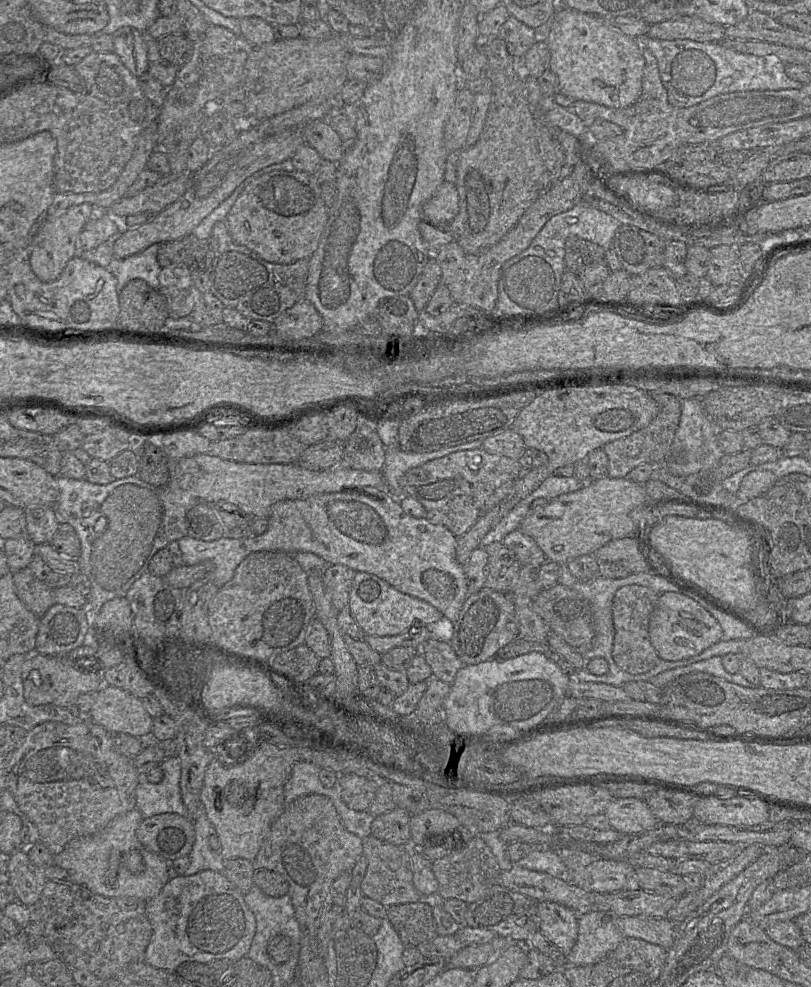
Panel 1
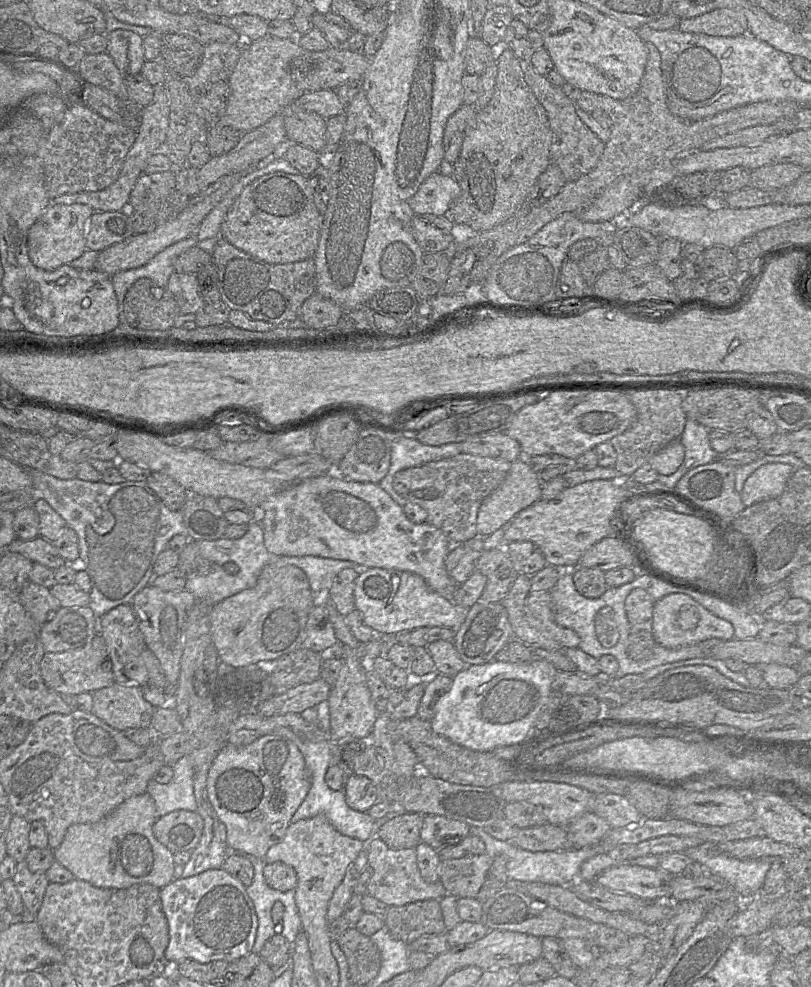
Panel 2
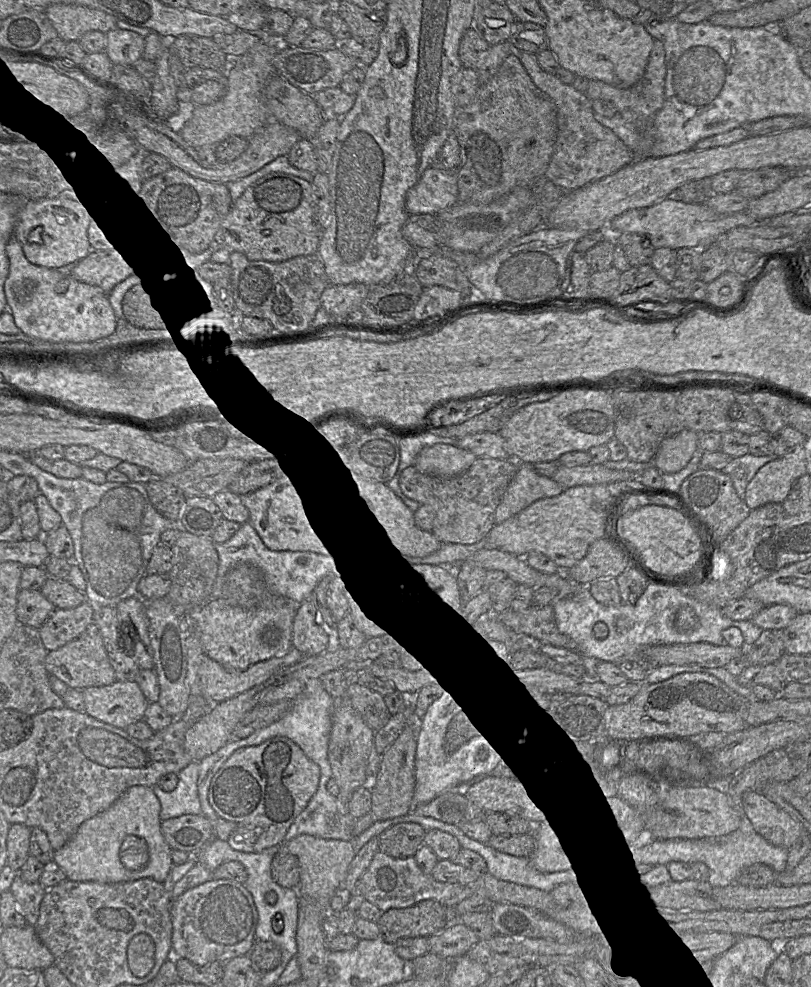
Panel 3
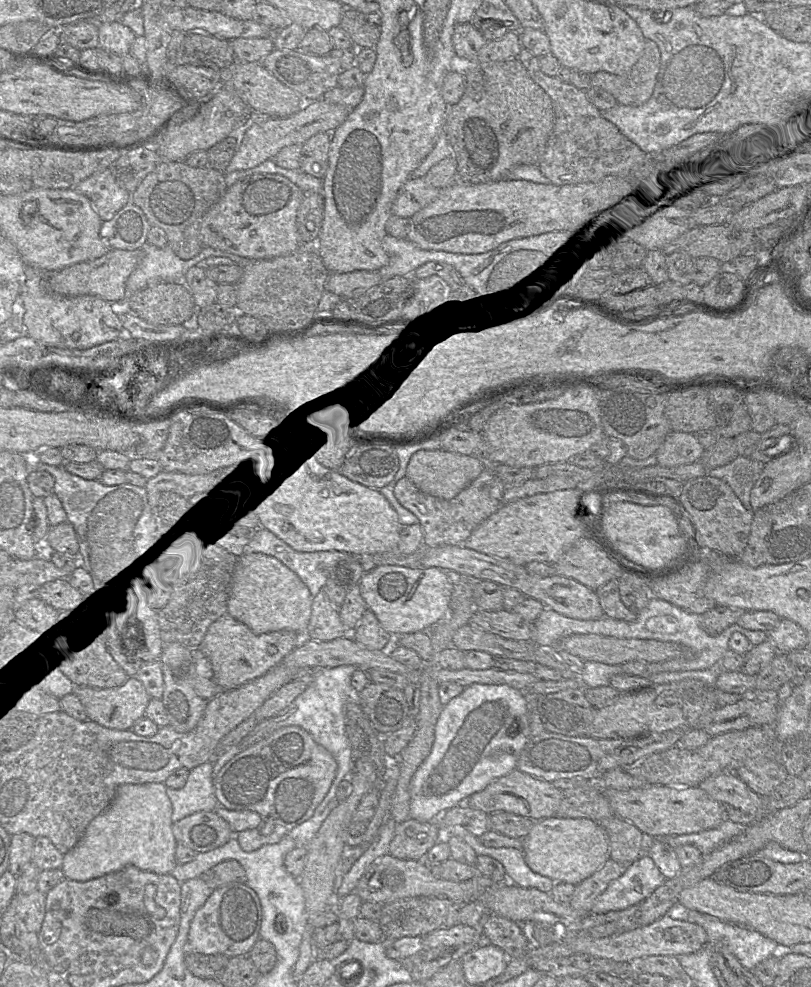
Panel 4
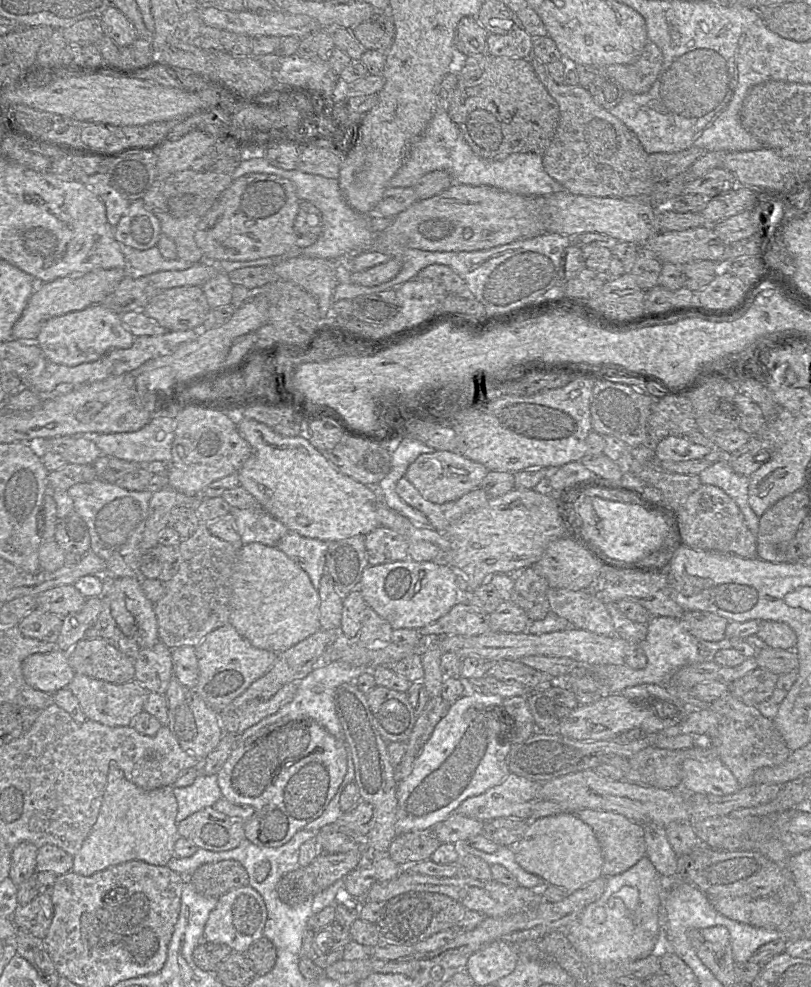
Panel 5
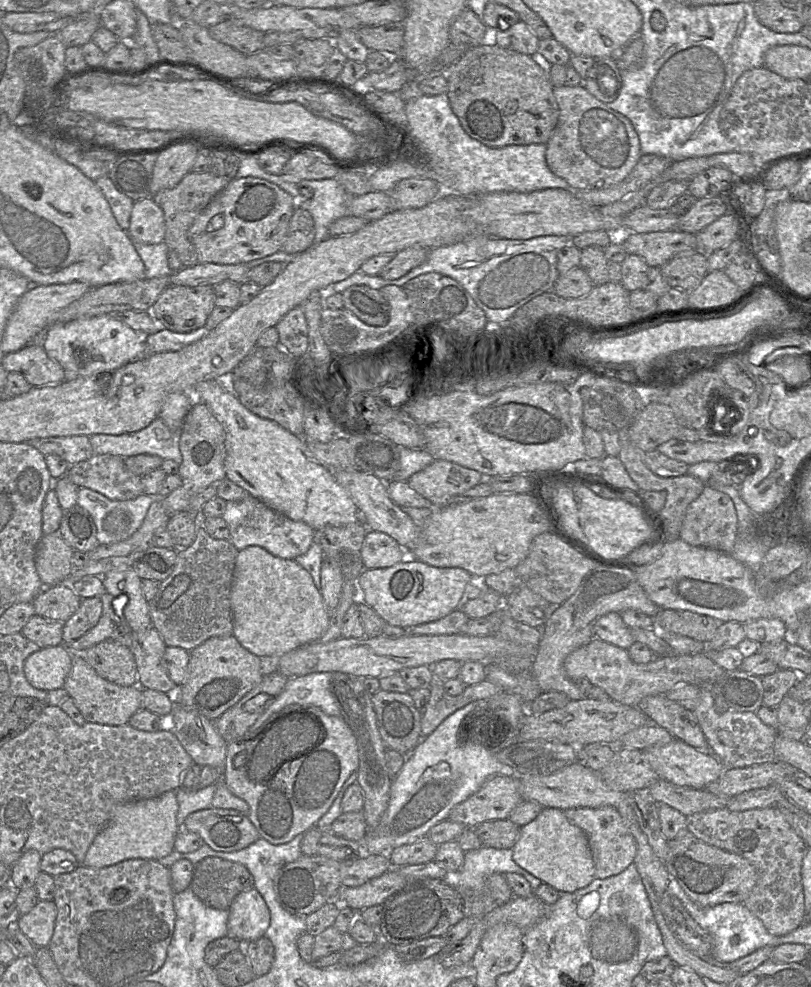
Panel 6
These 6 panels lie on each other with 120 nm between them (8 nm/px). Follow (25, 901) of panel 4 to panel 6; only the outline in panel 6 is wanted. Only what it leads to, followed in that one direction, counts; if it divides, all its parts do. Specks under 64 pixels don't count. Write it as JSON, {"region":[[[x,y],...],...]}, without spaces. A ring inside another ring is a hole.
{"region":[[[39,900],[35,907],[20,916],[16,923],[36,947],[48,947],[54,932],[56,916],[57,908],[53,900]]]}

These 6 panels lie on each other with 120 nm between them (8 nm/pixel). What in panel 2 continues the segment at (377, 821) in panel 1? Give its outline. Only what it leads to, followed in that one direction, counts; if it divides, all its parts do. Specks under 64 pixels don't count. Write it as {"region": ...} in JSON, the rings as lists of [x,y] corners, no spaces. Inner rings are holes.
{"region":[[[404,812],[385,822],[376,836],[391,849],[415,848],[421,842],[423,816],[419,813]]]}

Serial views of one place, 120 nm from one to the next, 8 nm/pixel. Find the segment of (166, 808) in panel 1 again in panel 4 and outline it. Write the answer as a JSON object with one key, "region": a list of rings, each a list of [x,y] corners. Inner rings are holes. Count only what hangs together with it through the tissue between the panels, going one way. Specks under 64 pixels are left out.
{"region":[[[205,762],[189,771],[185,785],[180,789],[167,787],[172,804],[172,822],[200,811],[214,811],[217,807],[213,784],[212,762]]]}

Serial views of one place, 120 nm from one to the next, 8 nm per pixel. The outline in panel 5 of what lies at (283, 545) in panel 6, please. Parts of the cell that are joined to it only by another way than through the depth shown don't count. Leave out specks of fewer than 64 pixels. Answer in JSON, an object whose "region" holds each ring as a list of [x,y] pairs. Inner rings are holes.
{"region":[[[261,507],[231,509],[243,545],[258,542],[276,547],[289,529]]]}

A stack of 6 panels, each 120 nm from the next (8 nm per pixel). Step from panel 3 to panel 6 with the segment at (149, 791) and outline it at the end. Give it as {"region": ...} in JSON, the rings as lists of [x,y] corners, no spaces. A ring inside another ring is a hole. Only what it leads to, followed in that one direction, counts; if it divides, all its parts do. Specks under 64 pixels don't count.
{"region":[[[175,791],[116,806],[107,825],[91,843],[82,865],[103,868],[128,859],[159,860],[169,855],[174,851],[174,841],[179,832],[177,814],[178,801]]]}

